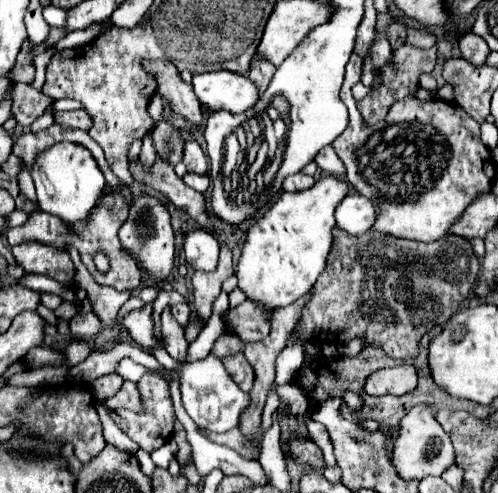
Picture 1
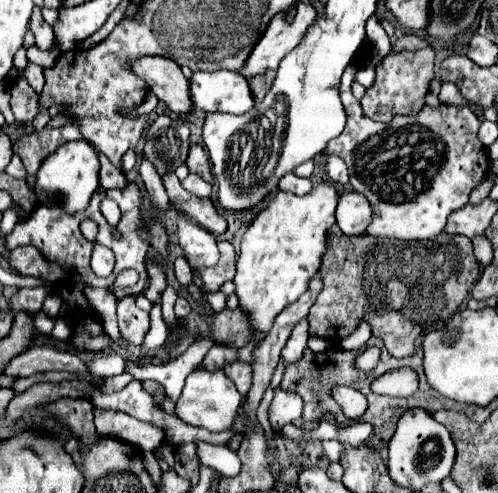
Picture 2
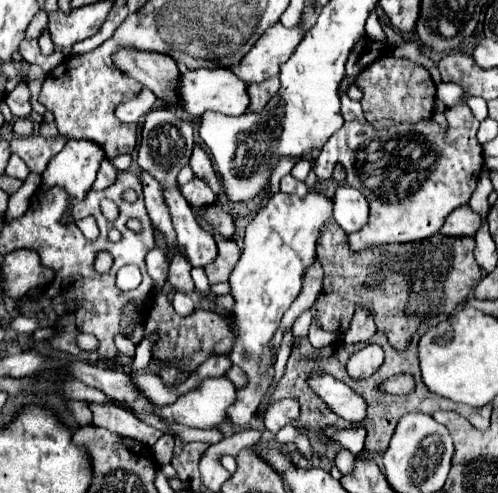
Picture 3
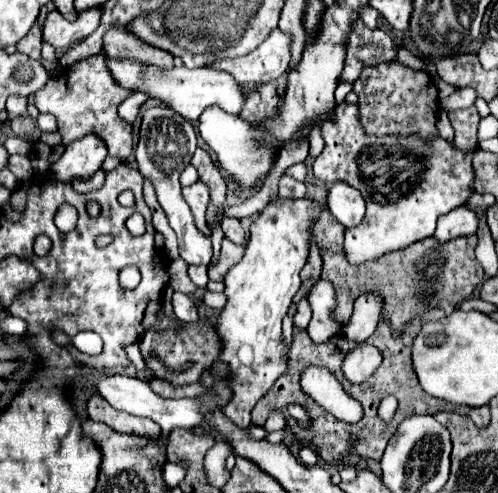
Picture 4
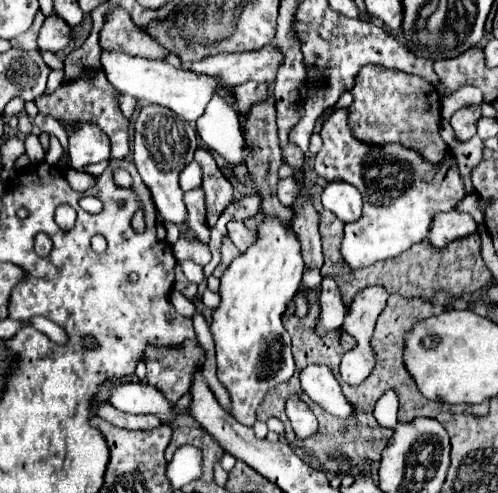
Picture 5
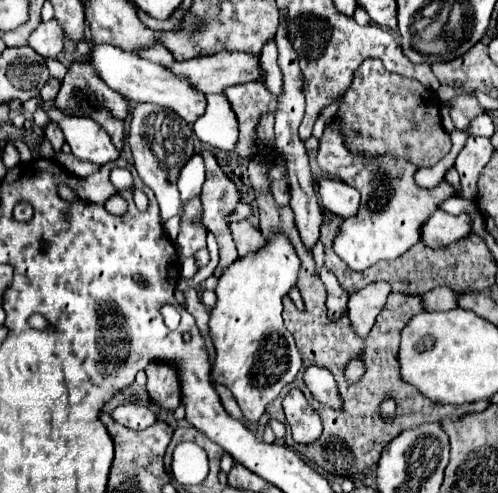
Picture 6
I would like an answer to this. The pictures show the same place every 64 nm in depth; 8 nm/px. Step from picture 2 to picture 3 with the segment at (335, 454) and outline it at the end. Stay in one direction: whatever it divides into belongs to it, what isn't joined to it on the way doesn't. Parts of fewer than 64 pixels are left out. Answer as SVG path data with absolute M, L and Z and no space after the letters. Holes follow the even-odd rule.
M342 448L335 455L335 464L342 474L348 474L353 469L355 456L345 448Z

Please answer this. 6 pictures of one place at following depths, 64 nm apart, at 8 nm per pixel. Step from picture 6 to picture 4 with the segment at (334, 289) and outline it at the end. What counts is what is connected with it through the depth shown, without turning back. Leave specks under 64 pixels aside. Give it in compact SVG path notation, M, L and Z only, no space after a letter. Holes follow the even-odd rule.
M320 280L312 294L308 296L308 302L312 306L312 320L308 324L308 334L316 344L328 340L328 336L340 332L340 322L334 320L332 312L336 308L336 292L332 282Z

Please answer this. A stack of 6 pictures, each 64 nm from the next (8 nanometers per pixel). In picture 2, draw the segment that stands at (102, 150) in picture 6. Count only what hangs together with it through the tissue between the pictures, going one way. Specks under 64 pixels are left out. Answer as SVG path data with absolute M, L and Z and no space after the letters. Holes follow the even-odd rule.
M86 140L68 142L62 148L58 148L52 156L48 156L48 160L44 160L44 164L40 166L40 172L36 174L38 176L38 182L36 182L38 200L46 202L58 196L66 212L84 210L92 198L92 192L96 192L98 188L98 170L100 170L98 152L92 148L92 144L88 144Z

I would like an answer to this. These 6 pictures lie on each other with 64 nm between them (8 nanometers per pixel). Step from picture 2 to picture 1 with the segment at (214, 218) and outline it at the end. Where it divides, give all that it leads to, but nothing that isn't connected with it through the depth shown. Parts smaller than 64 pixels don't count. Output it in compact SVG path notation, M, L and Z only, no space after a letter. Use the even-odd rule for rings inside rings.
M136 160L130 164L130 172L134 178L144 182L146 186L162 192L178 210L184 210L192 220L196 220L202 228L212 230L210 214L206 212L206 200L200 192L188 188L182 178L176 176L172 164L164 164L164 160L156 160L152 172L144 170L142 162Z

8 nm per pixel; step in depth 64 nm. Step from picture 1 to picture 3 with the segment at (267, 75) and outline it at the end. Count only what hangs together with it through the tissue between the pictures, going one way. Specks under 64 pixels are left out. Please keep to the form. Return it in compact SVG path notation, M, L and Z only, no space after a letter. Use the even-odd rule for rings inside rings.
M274 76L272 80L264 80L260 84L250 84L248 86L248 96L250 96L250 106L248 112L262 112L268 100L278 92L280 80Z

